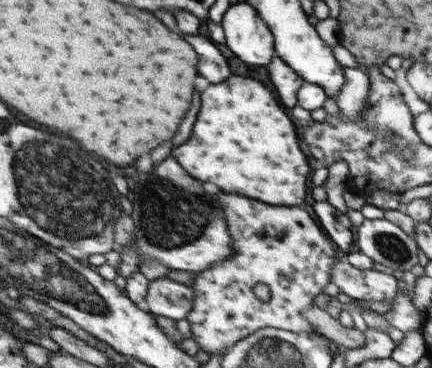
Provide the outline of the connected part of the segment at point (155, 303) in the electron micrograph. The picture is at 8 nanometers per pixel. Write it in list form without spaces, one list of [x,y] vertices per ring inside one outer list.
[[[163,277],[150,281],[146,301],[151,313],[183,320],[193,310],[195,297],[191,286]]]

